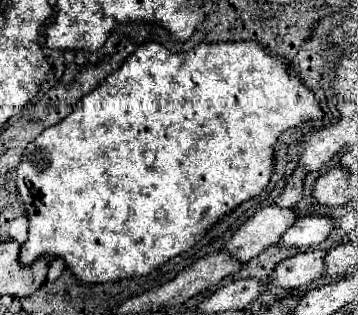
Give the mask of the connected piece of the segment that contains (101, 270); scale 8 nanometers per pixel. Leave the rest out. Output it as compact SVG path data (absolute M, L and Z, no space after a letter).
M158 42L142 44L134 54L130 54L124 64L112 72L94 92L86 94L74 108L72 114L68 114L58 124L46 128L36 140L32 140L22 156L22 162L16 170L16 186L18 194L24 200L26 216L30 220L28 240L20 248L20 262L32 264L40 256L52 256L52 258L64 258L66 266L76 274L78 280L88 284L100 284L100 282L116 282L120 278L128 276L144 276L156 268L160 268L166 260L172 256L190 250L198 238L206 234L210 226L214 226L220 216L234 210L238 204L250 200L252 196L260 194L266 184L270 182L272 174L272 146L280 132L286 128L300 126L308 120L322 118L324 112L316 102L314 92L304 84L304 80L298 76L298 72L292 70L290 62L282 56L274 56L266 52L266 48L258 42L214 42L214 44L198 44L188 52L172 52L166 46Z

